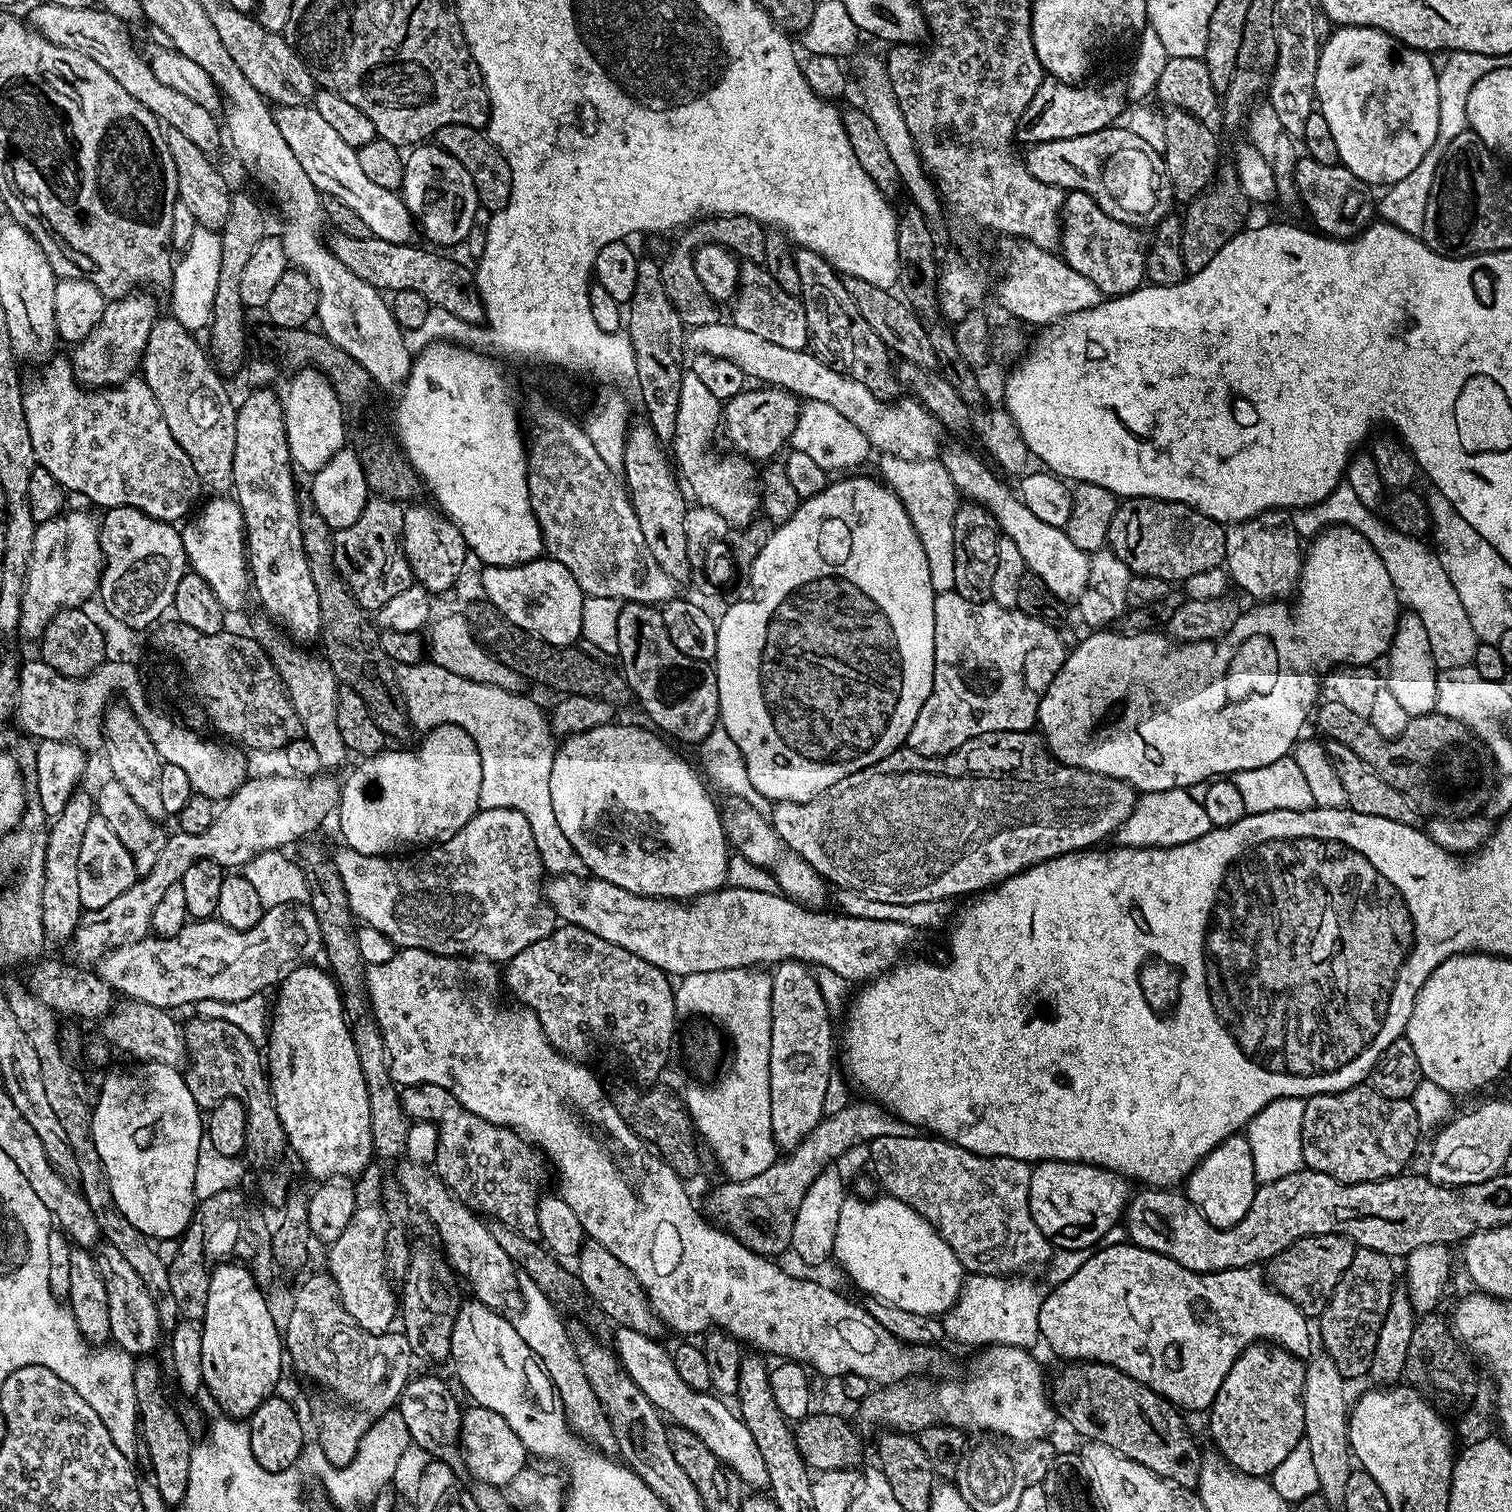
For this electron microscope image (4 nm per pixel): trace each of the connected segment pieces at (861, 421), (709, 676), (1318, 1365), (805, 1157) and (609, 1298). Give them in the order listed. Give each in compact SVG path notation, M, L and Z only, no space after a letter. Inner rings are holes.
M717 322L710 326L695 326L687 333L687 347L696 354L726 358L743 370L745 377L754 379L764 386L782 388L791 392L801 401L818 400L834 406L842 418L850 418L868 439L877 453L897 456L903 460L935 460L941 451L940 432L942 426L929 414L918 400L911 398L893 398L879 400L862 382L842 375L834 370L825 360L821 360L811 350L786 350L786 346L777 346L775 342L766 342L750 330L731 322Z
M631 602L621 607L616 656L632 688L635 703L644 707L645 714L665 737L673 736L684 744L699 746L716 728L720 719L720 699L715 667L707 660L686 658L686 654L670 642L659 607Z
M1325 1354L1315 1356L1313 1355L1306 1364L1303 1440L1309 1443L1311 1457L1314 1458L1321 1496L1326 1498L1333 1508L1340 1508L1344 1505L1346 1482L1354 1471L1354 1457L1348 1433L1350 1396L1348 1400L1347 1394L1344 1393L1346 1381L1338 1372L1334 1360Z
M864 1102L868 1104L848 1104L845 1108L840 1108L836 1113L825 1115L816 1129L805 1138L796 1148L791 1149L790 1154L785 1158L777 1159L776 1163L770 1166L770 1170L762 1170L749 1180L733 1180L724 1182L721 1188L716 1188L708 1196L707 1215L721 1229L727 1230L737 1240L747 1246L751 1252L757 1252L760 1256L769 1258L780 1258L780 1255L786 1253L792 1247L792 1235L794 1234L794 1218L798 1214L798 1206L802 1206L802 1200L806 1198L806 1192L822 1174L825 1168L829 1167L843 1152L848 1152L855 1146L859 1140L871 1142L882 1138L883 1136L910 1136L913 1135L914 1129L911 1124L905 1120L899 1120L893 1112L888 1111L883 1104L875 1102Z
M585 1239L579 1255L575 1257L574 1271L580 1277L587 1299L591 1303L593 1300L613 1320L613 1325L636 1330L650 1337L661 1335L662 1321L652 1309L643 1286L636 1281L634 1274L630 1274L630 1270L626 1270L626 1266L622 1266L622 1262L618 1262L618 1258L614 1258L614 1254L610 1254L610 1250L606 1250L606 1246L597 1240Z

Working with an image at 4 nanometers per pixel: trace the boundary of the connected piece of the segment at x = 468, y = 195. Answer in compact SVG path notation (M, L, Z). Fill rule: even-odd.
M434 142L417 144L404 156L404 177L399 191L419 231L421 228L425 238L429 240L425 240L429 245L439 246L444 250L448 250L451 244L463 245L477 223L478 201L471 174L466 166L462 166L462 162L458 162L458 158L454 158Z

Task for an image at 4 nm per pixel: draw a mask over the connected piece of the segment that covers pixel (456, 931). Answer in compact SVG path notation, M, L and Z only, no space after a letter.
M480 808L449 840L439 841L421 856L389 854L371 856L340 846L334 852L348 905L361 925L381 931L397 949L421 948L436 956L466 956L507 962L526 946L546 938L557 927L558 917L542 891L544 864L530 830L530 822L513 808Z

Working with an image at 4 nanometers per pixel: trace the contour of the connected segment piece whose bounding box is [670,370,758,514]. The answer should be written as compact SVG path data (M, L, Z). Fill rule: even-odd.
M690 370L685 371L683 373L683 375L681 375L681 377L680 377L680 393L678 394L678 412L676 414L676 433L675 433L675 435L672 436L672 439L670 441L671 445L674 446L674 448L676 450L676 456L675 456L675 452L674 452L674 460L675 460L675 463L678 465L679 471L682 473L682 476L683 476L682 471L684 471L685 477L683 476L683 479L686 481L686 484L687 484L686 479L688 479L688 484L690 487L692 487L693 494L696 495L698 499L700 499L697 501L699 501L699 503L701 505L703 505L703 507L712 508L713 510L715 510L715 512L717 512L717 514L723 513L725 511L723 509L724 508L724 496L726 499L732 500L735 498L735 496L755 497L757 495L757 492L758 492L758 468L757 468L757 465L755 463L753 463L753 461L745 458L743 455L731 454L732 456L724 456L721 458L721 460L704 461L704 447L706 447L707 444L711 442L712 435L714 435L715 432L718 432L718 429L721 427L721 424L722 424L722 402L721 402L721 400L719 400L718 398L714 398L714 394L710 394L710 390L706 390L706 386L703 385L702 381L699 380L698 374L694 374Z

